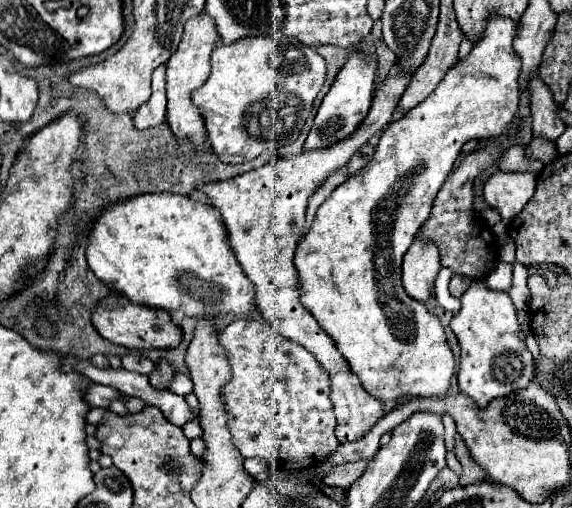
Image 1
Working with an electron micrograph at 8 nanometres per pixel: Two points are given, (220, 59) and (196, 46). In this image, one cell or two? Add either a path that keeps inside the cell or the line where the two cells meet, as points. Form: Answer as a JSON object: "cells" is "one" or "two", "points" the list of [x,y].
{"cells":"two","points":[[206,138],[206,126],[203,115],[193,104],[191,94],[193,90],[202,86],[209,79],[211,54],[219,42]]}

